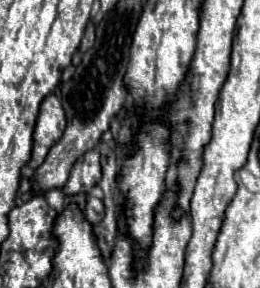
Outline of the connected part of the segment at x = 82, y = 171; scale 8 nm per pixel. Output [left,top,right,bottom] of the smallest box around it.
[62,150,102,196]

